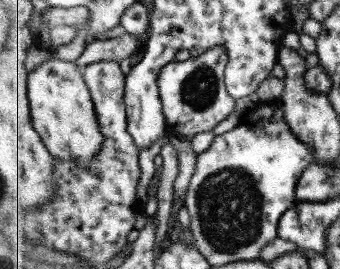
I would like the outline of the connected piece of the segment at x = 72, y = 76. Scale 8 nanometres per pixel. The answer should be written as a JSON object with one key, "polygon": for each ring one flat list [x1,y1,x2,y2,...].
{"polygon":[[54,57,48,59,31,72,28,95,35,129,42,135,50,152,56,158,75,162,85,169,102,150,104,135,82,67,75,61,62,61]]}

